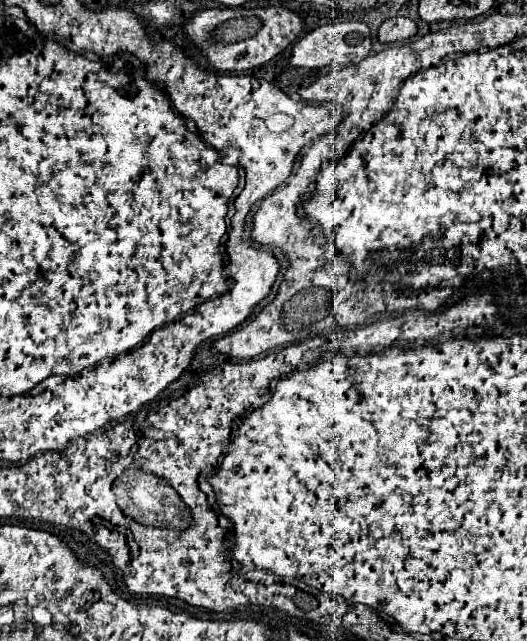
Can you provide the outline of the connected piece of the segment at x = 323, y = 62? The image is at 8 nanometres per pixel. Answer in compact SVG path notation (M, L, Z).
M342 22L314 28L292 46L290 64L296 68L322 68L322 66L346 66L360 62L370 52L370 30L362 22Z

